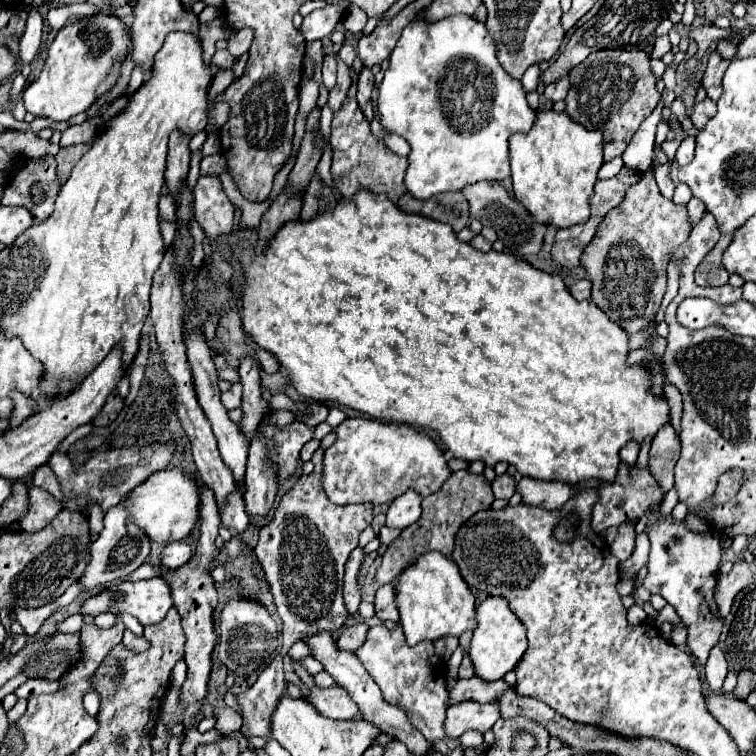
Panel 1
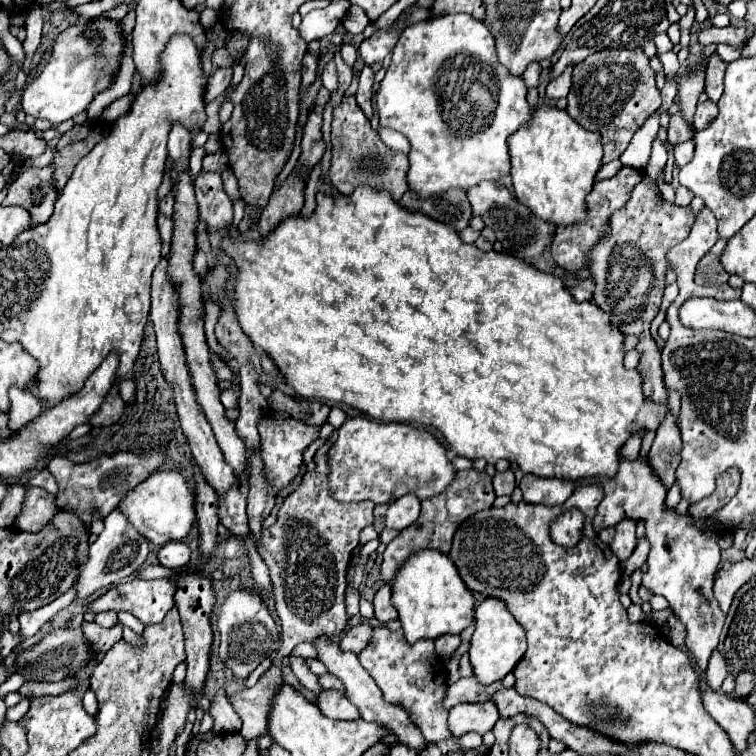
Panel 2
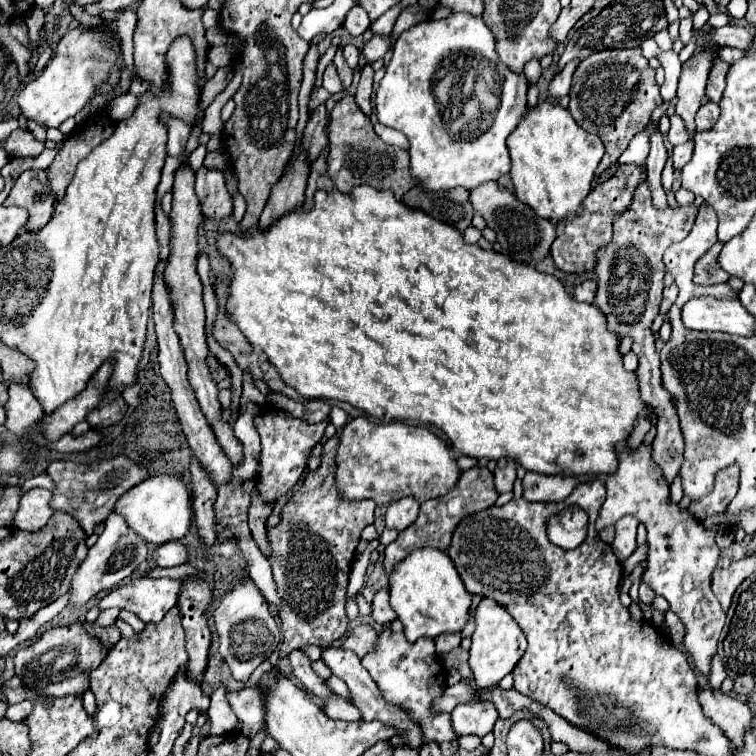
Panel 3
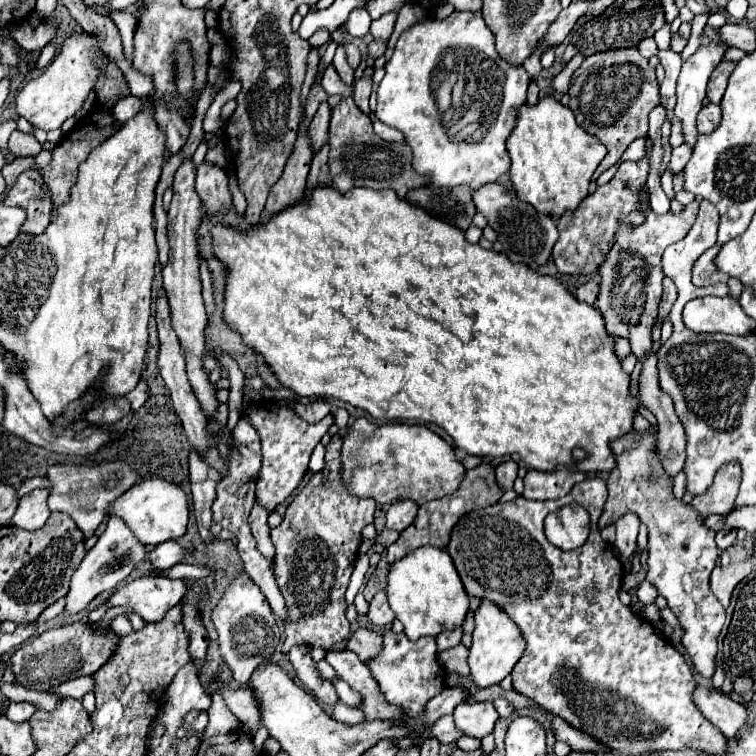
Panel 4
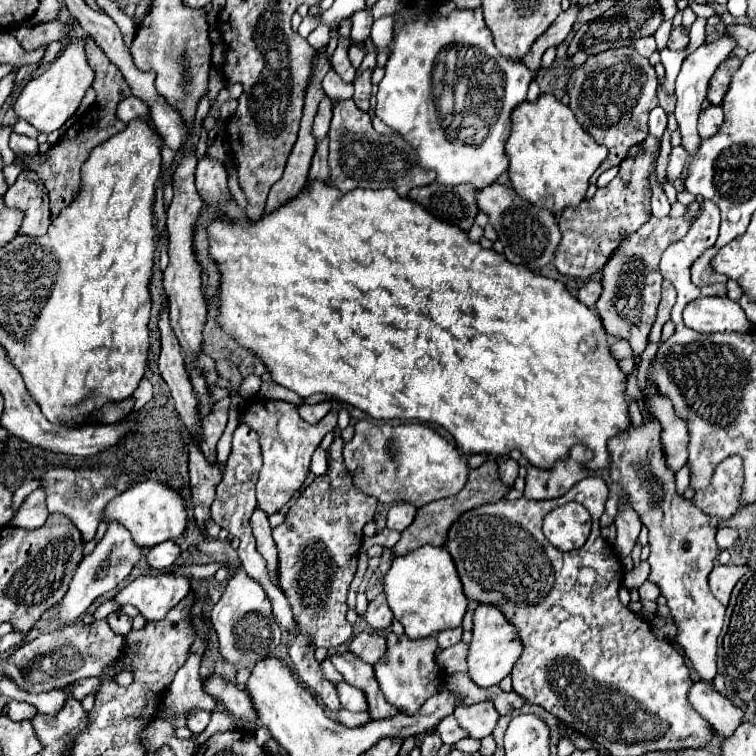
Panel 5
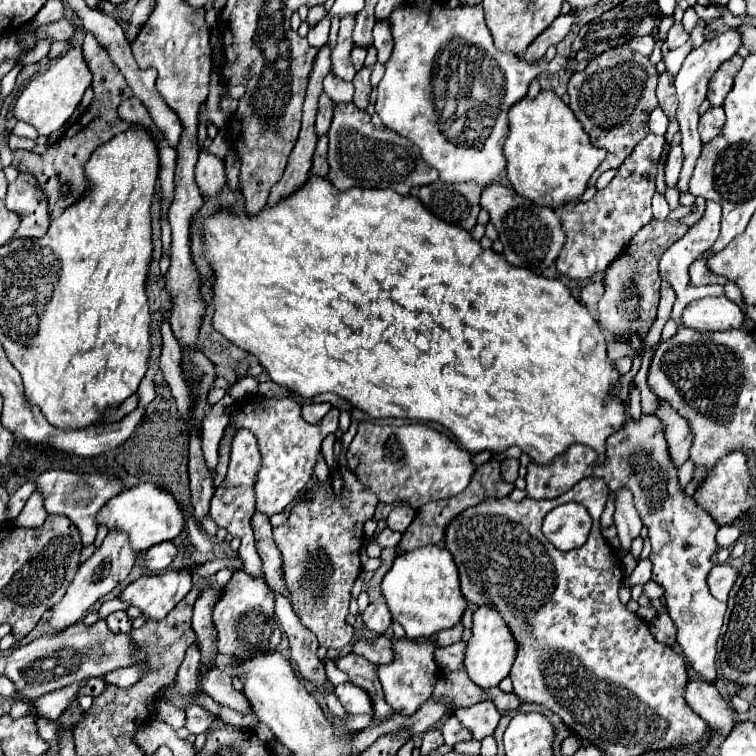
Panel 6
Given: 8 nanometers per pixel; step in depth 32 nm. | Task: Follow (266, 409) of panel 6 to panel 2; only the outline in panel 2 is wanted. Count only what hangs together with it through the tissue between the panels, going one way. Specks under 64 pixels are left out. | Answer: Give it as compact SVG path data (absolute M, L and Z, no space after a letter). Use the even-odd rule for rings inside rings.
M262 416L258 420L258 430L262 438L262 460L264 460L264 476L268 476L268 486L272 488L274 494L278 494L282 488L286 488L300 472L300 466L304 464L304 450L318 440L322 426L308 426L302 420L296 418L286 418L278 420L272 416Z

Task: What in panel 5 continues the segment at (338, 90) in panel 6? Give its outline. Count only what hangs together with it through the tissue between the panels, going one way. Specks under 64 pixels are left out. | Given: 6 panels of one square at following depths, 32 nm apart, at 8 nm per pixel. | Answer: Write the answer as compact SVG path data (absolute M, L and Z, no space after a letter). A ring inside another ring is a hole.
M328 72L328 74L324 76L322 86L324 86L326 96L332 98L332 100L338 100L338 102L340 102L340 100L348 100L348 98L352 98L352 94L354 94L352 84L342 82L340 76L336 76L336 72Z

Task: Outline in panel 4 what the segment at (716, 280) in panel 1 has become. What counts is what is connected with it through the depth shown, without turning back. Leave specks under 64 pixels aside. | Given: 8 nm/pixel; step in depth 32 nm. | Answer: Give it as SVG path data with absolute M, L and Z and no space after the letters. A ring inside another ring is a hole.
M712 246L708 248L700 260L694 262L692 268L692 282L696 286L708 286L708 284L716 284L716 282L728 282L728 274L722 274L716 270L714 266L714 258L720 252L720 246Z

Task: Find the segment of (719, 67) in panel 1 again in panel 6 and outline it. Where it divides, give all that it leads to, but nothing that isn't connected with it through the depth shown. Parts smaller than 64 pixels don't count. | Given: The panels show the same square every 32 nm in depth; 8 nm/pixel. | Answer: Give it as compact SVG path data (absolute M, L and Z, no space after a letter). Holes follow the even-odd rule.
M735 54L716 70L714 78L708 84L706 100L710 102L710 106L722 106L724 104L724 98L732 90L734 77L742 67L743 61L744 59L740 55Z

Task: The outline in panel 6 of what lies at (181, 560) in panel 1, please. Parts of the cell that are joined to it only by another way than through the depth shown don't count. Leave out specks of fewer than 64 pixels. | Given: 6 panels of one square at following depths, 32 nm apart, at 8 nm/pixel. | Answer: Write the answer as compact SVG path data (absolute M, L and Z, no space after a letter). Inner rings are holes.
M162 542L160 546L152 546L150 550L146 550L144 554L144 564L148 570L152 572L160 572L170 568L174 556L176 556L176 546L172 542Z

